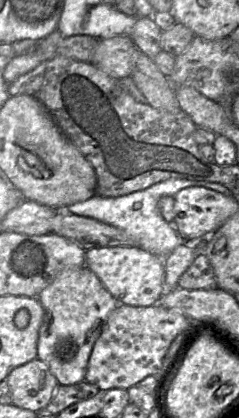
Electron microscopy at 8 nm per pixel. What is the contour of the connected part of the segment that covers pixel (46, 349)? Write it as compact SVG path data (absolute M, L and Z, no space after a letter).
M86 265L62 270L37 297L44 308L37 358L48 365L59 385L84 381L94 344L117 300Z

